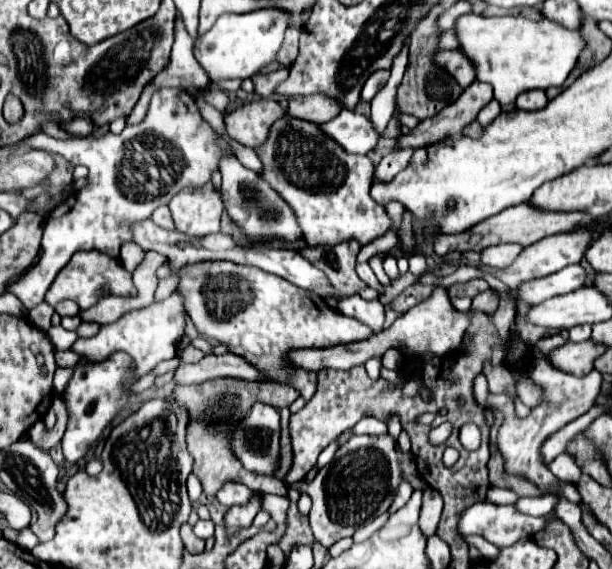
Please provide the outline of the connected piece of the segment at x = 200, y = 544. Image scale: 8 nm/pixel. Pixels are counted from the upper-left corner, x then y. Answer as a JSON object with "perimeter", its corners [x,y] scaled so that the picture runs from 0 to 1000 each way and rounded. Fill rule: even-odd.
{"perimeter":[[[304,919],[304,923],[297,923],[294,940],[297,940],[297,951],[301,951],[304,968],[310,968],[310,972],[330,972],[330,968],[333,968],[333,951],[330,951],[327,944],[320,944],[320,940],[317,940],[314,923],[307,923],[307,919]]]}

